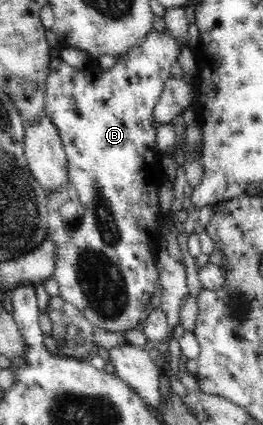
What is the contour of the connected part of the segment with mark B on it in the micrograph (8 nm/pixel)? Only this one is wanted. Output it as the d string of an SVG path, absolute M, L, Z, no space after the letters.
M151 29L141 45L128 49L111 70L93 69L93 65L87 64L74 69L60 57L51 59L48 65L44 110L59 129L69 174L65 185L47 191L47 229L55 247L53 277L58 282L62 300L77 308L94 328L113 333L136 329L142 310L156 290L159 280L157 245L162 239L157 164L162 154L157 150L153 109L165 82L172 76L171 67L177 62L182 46L171 30L158 32Z

